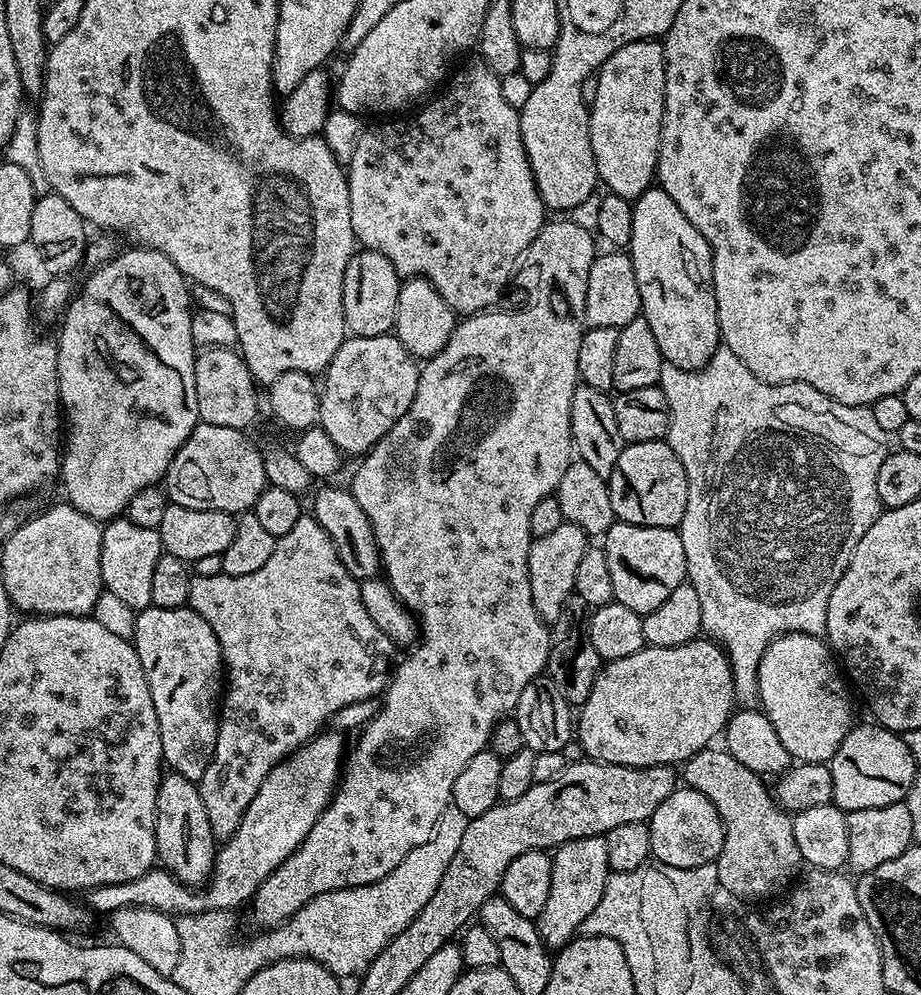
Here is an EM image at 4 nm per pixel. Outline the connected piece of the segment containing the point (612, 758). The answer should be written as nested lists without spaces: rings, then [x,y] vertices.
[[[697,638],[689,644],[674,646],[673,648],[653,648],[645,646],[630,658],[618,658],[607,661],[596,675],[594,686],[590,690],[590,698],[586,698],[584,704],[578,708],[578,741],[584,748],[585,757],[589,760],[597,760],[603,764],[617,764],[618,766],[630,766],[631,768],[649,768],[650,766],[680,766],[692,756],[698,754],[704,748],[713,743],[712,739],[719,737],[728,727],[728,720],[734,711],[734,682],[728,656],[721,645],[708,638]]]

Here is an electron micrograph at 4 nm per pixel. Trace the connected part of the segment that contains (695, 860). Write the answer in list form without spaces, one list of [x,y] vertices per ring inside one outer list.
[[[677,786],[646,823],[650,830],[652,856],[661,864],[693,868],[711,864],[719,858],[724,838],[723,818],[719,816],[715,803],[696,789]]]

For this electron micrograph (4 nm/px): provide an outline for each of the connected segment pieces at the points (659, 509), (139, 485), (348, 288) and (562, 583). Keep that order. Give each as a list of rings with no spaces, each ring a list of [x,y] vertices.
[[[655,440],[654,442],[625,444],[614,470],[606,479],[610,490],[612,515],[617,521],[638,526],[679,529],[682,514],[686,514],[688,483],[686,482],[686,470],[682,462],[678,462],[678,454],[674,454],[674,450],[667,442]]]
[[[132,246],[129,252],[121,251],[106,264],[99,265],[96,272],[80,288],[80,293],[73,295],[68,301],[68,307],[62,313],[64,325],[60,328],[60,336],[56,340],[58,354],[58,382],[60,383],[60,402],[62,416],[66,421],[66,443],[62,448],[62,463],[59,479],[64,480],[64,492],[67,503],[86,514],[91,520],[107,522],[115,520],[127,509],[130,498],[138,494],[138,490],[159,485],[165,479],[171,460],[178,450],[190,438],[196,428],[200,415],[198,414],[198,394],[194,382],[194,366],[198,355],[198,347],[191,338],[191,324],[194,313],[192,300],[188,297],[189,281],[157,248]]]
[[[369,248],[353,252],[346,266],[346,278],[342,282],[345,329],[354,336],[382,336],[391,333],[401,283],[402,277],[394,270],[390,258]]]
[[[565,523],[558,526],[545,536],[533,539],[528,555],[528,569],[530,570],[530,594],[534,598],[534,608],[545,622],[553,622],[564,612],[568,599],[573,599],[576,587],[574,574],[578,570],[580,560],[585,550],[590,546],[590,537],[584,530],[573,524]]]

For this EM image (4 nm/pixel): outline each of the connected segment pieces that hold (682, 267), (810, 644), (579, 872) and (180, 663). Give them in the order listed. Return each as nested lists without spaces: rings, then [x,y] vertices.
[[[658,186],[649,188],[638,197],[632,204],[632,214],[633,232],[626,248],[634,262],[634,278],[638,278],[640,311],[646,322],[650,322],[650,330],[665,361],[687,372],[699,372],[722,344],[712,281],[712,248],[706,238],[690,226],[690,218],[678,210],[674,198]]]
[[[787,632],[768,645],[758,668],[758,704],[777,731],[778,738],[782,738],[782,744],[792,755],[793,761],[823,764],[831,761],[838,746],[842,746],[842,738],[846,738],[846,734],[850,734],[854,727],[852,700],[848,697],[847,687],[849,685],[842,675],[837,657],[821,637],[807,636],[805,632]]]
[[[604,836],[571,840],[555,849],[551,857],[550,894],[546,898],[546,906],[542,906],[540,915],[535,917],[535,922],[544,945],[550,950],[559,950],[572,943],[580,932],[582,922],[598,906],[605,892],[610,869]]]
[[[190,606],[150,607],[136,613],[134,643],[150,686],[150,698],[154,698],[164,763],[182,778],[198,782],[212,761],[220,725],[218,705],[226,669],[218,638],[210,630],[210,622]]]

